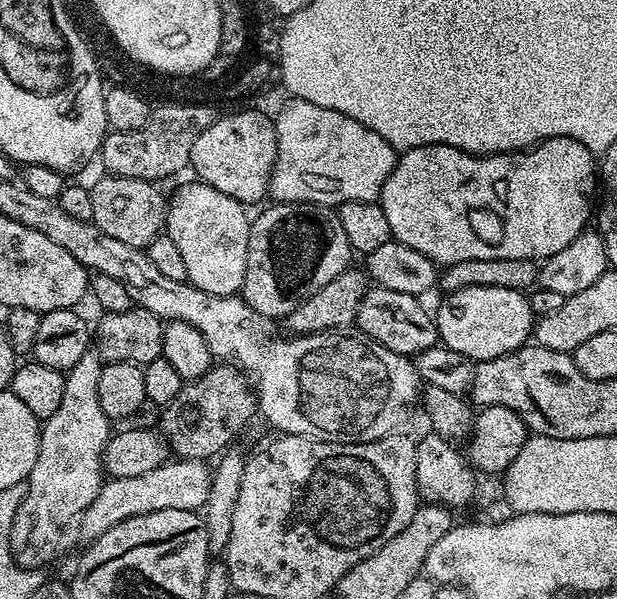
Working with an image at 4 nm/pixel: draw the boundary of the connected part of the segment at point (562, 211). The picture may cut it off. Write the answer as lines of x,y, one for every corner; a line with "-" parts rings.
553,137
544,139
526,151
513,151
498,155
471,155
449,145
421,145
410,147
402,152
395,160
393,173
383,186
383,192
378,197
378,203
385,209
385,217
389,217
389,229
394,242
409,245
409,249
417,249
417,253
425,253
425,257
432,259
437,265
444,268
453,266
457,261
477,261
478,259
534,259
542,261
548,259
553,253
561,253
565,245
569,245
592,222
593,207
591,211
591,198
597,195
597,159
592,155
581,141
573,141
569,137

